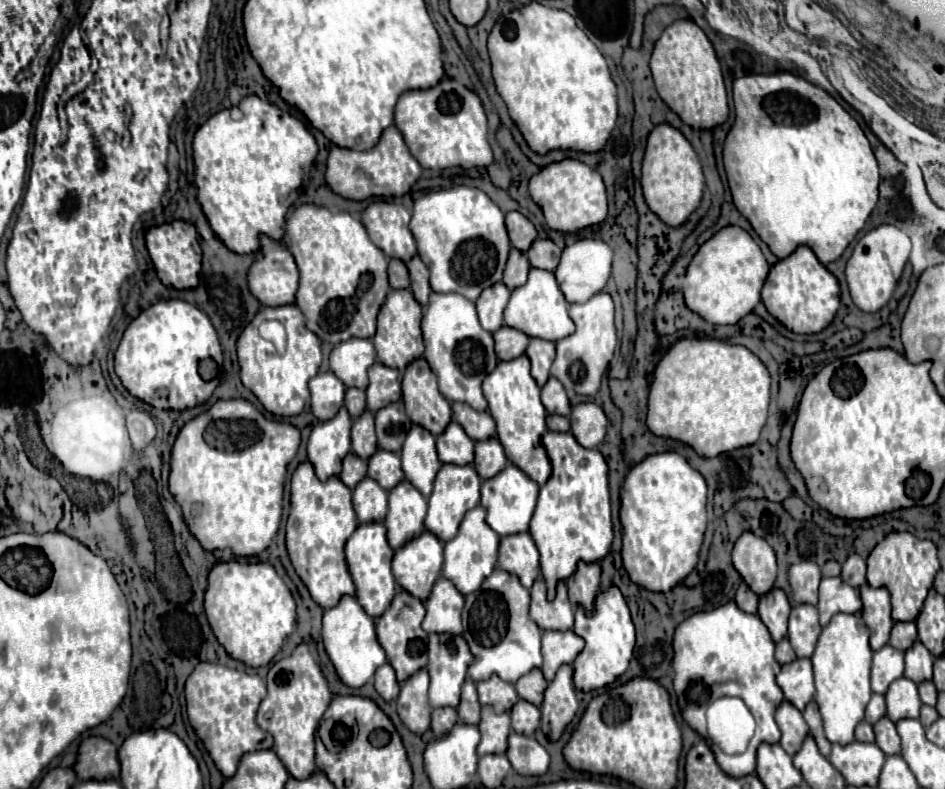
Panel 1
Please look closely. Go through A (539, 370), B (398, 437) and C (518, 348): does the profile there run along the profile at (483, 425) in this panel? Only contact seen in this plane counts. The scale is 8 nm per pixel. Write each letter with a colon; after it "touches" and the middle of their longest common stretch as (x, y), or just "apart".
A: apart
B: apart
C: apart

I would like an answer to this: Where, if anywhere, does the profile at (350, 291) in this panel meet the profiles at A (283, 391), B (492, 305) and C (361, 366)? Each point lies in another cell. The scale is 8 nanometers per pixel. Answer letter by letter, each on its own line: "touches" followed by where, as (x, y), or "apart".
A: touches (305, 322)
B: apart
C: touches (352, 337)

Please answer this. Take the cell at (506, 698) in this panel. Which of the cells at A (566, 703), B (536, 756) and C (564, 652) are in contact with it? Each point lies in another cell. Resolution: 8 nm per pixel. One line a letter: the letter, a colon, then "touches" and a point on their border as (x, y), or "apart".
A: apart
B: apart
C: apart

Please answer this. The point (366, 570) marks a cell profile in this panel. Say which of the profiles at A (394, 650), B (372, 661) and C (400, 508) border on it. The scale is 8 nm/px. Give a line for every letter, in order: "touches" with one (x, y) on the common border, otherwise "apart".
A: touches (388, 605)
B: touches (363, 608)
C: touches (387, 537)

